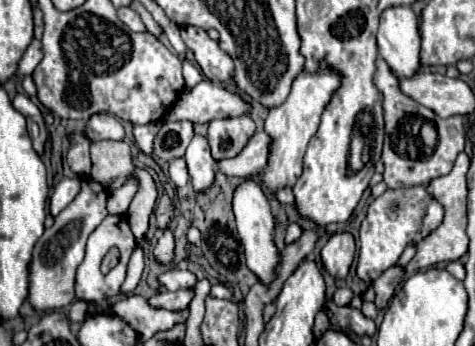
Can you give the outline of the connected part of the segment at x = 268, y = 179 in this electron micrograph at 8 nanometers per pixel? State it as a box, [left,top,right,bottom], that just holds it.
[260,69,340,199]

